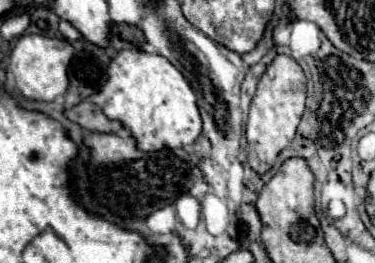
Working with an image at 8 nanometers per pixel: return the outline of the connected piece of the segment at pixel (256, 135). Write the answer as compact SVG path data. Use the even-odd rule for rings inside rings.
M276 55L276 59L268 65L262 75L256 95L250 105L250 115L246 123L246 139L248 139L248 165L258 175L264 175L276 161L282 149L286 149L296 133L300 123L300 115L304 111L306 101L306 77L302 67L286 55Z

